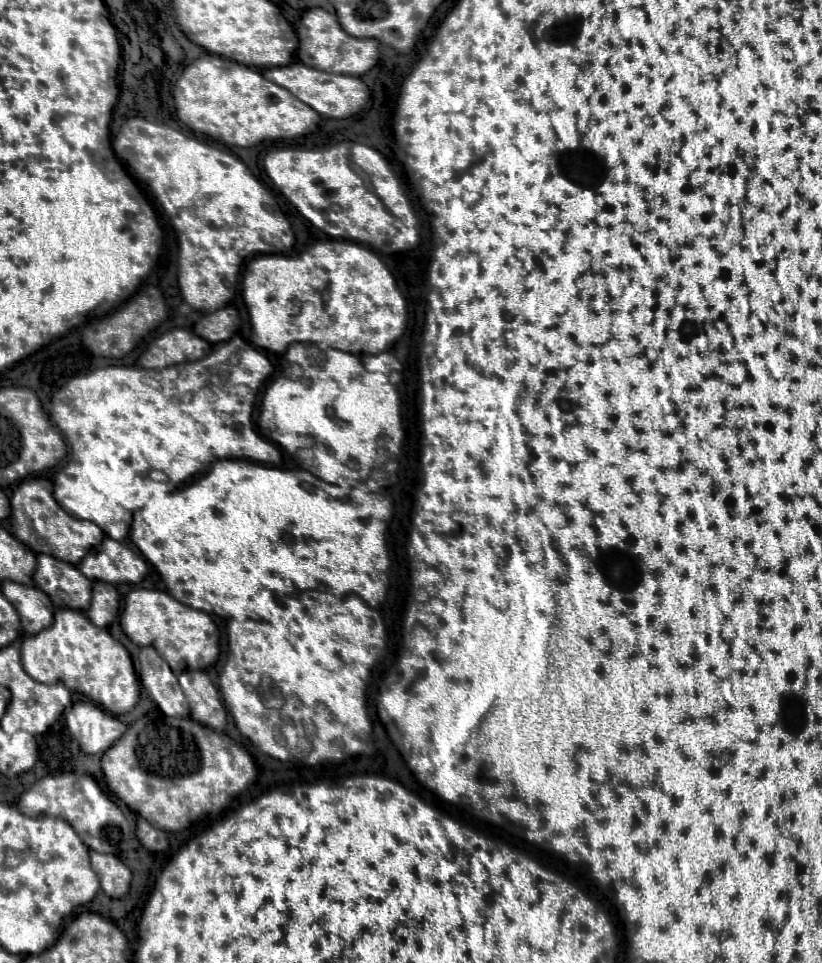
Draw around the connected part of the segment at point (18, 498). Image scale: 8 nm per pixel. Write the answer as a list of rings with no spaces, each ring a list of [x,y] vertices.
[[[46,478],[22,482],[12,496],[12,534],[20,538],[32,552],[48,554],[62,562],[76,564],[80,562],[90,548],[98,546],[104,540],[104,532],[88,520],[78,520],[70,516],[52,496],[52,482]]]

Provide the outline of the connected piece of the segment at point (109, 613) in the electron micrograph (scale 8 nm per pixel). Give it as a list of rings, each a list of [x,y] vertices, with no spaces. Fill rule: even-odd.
[[[94,582],[92,584],[92,602],[86,610],[86,616],[92,620],[92,624],[106,628],[118,612],[118,590],[112,584],[106,582]]]

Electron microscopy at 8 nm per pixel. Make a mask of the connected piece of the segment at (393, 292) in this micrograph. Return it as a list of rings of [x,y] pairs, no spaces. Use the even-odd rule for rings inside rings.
[[[318,240],[296,256],[262,254],[248,262],[242,278],[242,296],[248,306],[253,342],[276,354],[284,354],[294,342],[316,344],[322,350],[336,348],[350,354],[380,354],[388,350],[406,328],[406,302],[390,270],[370,248],[348,240]]]

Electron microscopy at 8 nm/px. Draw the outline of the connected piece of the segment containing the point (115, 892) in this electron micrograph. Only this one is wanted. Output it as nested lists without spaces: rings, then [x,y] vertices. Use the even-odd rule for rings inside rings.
[[[90,850],[90,864],[100,878],[100,886],[106,896],[122,898],[128,892],[132,872],[114,854],[100,854]]]

